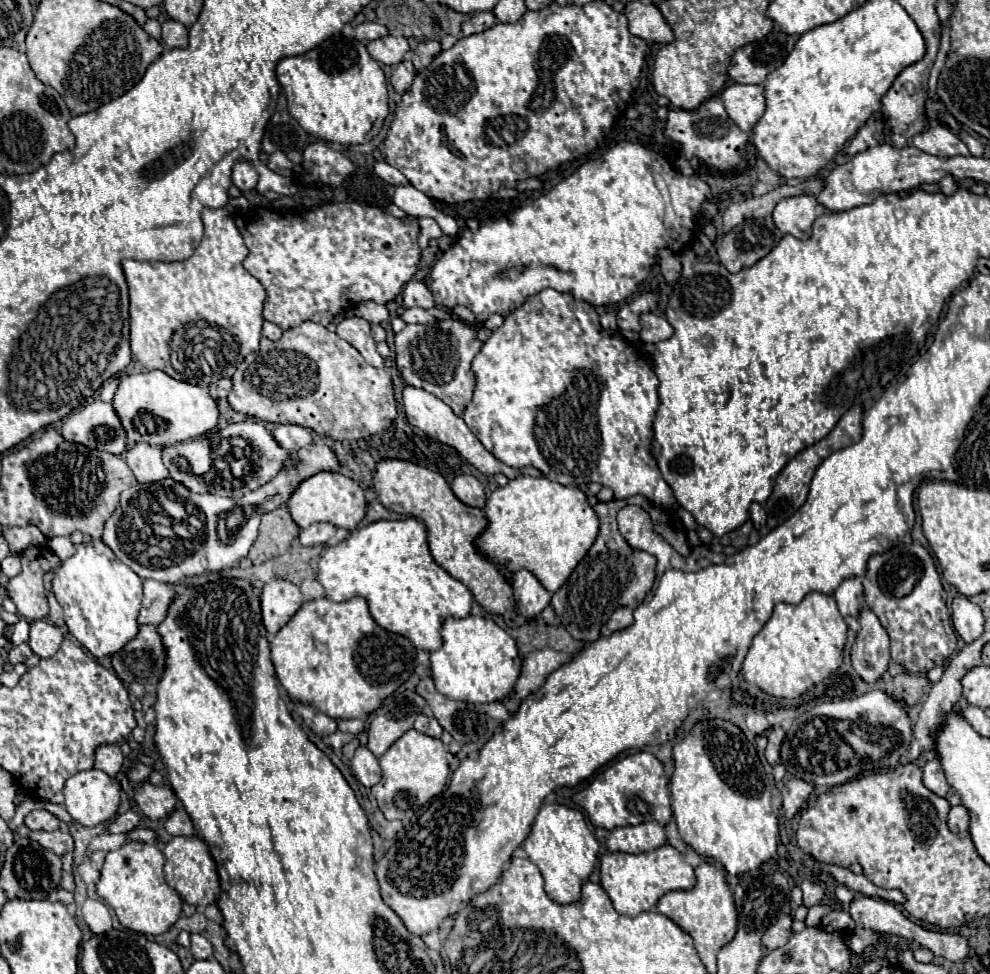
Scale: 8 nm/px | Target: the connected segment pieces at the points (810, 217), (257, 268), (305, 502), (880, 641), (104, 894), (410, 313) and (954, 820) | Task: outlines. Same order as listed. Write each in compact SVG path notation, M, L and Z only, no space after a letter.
M792 196L776 204L772 218L784 234L806 240L812 234L814 220L824 212L826 208L816 200L816 196Z
M332 202L308 212L298 212L290 218L270 208L252 208L236 216L236 226L248 248L248 256L242 264L256 280L260 280L268 294L264 300L264 320L274 322L282 330L290 330L306 320L328 326L340 310L352 308L364 300L386 304L402 292L404 284L412 280L418 270L420 228L416 218L404 222L368 204Z
M318 472L314 476L302 480L298 484L298 488L292 492L292 496L288 498L286 506L292 514L292 520L300 528L308 528L310 524L316 524L316 522L330 522L338 528L352 530L358 526L358 522L366 514L364 490L360 488L358 482L354 482L352 478L348 478L340 472Z
M862 610L858 622L862 624L862 630L857 634L852 647L851 664L856 674L872 684L882 678L882 674L888 670L890 664L890 650L888 650L888 634L884 632L880 620L874 612Z
M126 842L118 850L106 854L102 876L96 884L96 892L116 912L120 924L146 936L164 934L182 912L182 898L172 890L162 874L164 854L146 842Z
M406 308L400 318L406 324L432 324L432 322L436 322L436 318L430 316L424 308Z
M954 806L950 810L948 816L948 828L952 828L952 832L964 832L970 826L970 814L964 806Z

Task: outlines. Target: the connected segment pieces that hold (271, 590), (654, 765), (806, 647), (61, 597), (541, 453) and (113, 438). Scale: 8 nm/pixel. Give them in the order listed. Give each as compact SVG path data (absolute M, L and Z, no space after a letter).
M274 580L262 588L262 620L268 634L276 634L304 604L300 588L288 580Z
M650 752L630 754L606 770L598 774L588 788L576 792L572 800L586 810L590 822L600 828L618 828L618 826L634 826L648 820L656 820L666 826L672 818L670 794L668 794L668 778L664 774L664 766Z
M810 592L800 604L778 602L744 658L744 678L776 698L798 698L836 672L846 644L846 622L832 594Z
M102 540L76 544L74 556L66 558L54 572L52 592L64 608L70 634L96 658L112 656L138 632L138 612L142 600L142 578L132 572Z
M546 288L540 294L528 298L518 310L514 310L510 316L506 316L504 324L494 330L494 334L484 342L482 350L478 352L478 356L472 362L472 370L478 378L476 388L474 388L474 396L472 402L466 406L462 418L468 424L468 428L474 432L474 436L484 444L484 448L488 448L498 460L502 460L504 464L512 466L512 468L524 468L524 466L534 466L538 468L548 480L564 484L564 486L580 486L580 484L588 484L588 482L598 482L600 486L608 486L614 490L614 498L630 498L634 494L642 494L644 498L648 498L654 506L658 508L674 508L676 506L676 498L672 488L666 484L666 480L660 476L660 470L656 466L656 460L650 454L650 444L652 444L652 420L656 416L656 410L660 406L660 398L658 398L658 380L654 370L644 362L644 358L636 352L634 346L630 346L628 340L624 340L622 336L612 336L606 338L600 332L600 322L598 322L598 314L594 310L592 304L584 302L584 300L576 300L570 294Z
M94 400L72 412L58 430L64 440L86 448L120 454L126 450L126 432L110 402Z

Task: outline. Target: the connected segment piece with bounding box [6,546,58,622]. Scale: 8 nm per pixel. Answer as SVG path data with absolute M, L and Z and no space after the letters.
M30 546L20 552L22 572L8 580L8 596L18 608L18 614L28 622L48 616L48 600L44 594L44 568L58 566L56 554L46 546Z

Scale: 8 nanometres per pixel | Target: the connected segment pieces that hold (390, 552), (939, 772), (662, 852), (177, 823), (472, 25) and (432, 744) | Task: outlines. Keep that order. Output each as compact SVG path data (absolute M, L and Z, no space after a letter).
M416 518L406 520L378 520L356 528L346 540L328 546L318 560L318 582L326 590L326 598L332 602L344 602L352 596L362 596L368 602L370 614L378 626L402 634L408 638L416 648L432 652L440 648L442 636L440 626L444 618L466 618L472 608L472 594L470 590L456 578L452 578L442 566L438 566L428 550L426 542L426 526Z
M930 758L924 764L924 784L926 784L926 788L936 792L938 796L946 796L948 794L950 784L946 780L946 774L944 774L942 764L940 764L938 758Z
M670 844L642 854L606 852L600 858L600 884L610 896L614 908L626 916L636 916L640 912L652 910L660 896L670 890L688 890L694 886L694 882L694 868Z
M178 808L176 812L172 812L164 820L164 826L166 826L168 834L172 834L172 836L192 836L194 834L192 818L188 816L188 812L184 808Z
M476 12L470 20L466 20L462 24L462 32L464 32L464 36L470 36L470 34L478 34L482 30L488 30L494 24L496 24L494 12Z
M408 730L402 738L398 738L382 756L382 780L372 786L372 796L378 802L378 808L388 820L410 820L416 818L420 810L444 790L448 780L448 750L442 740L426 736L418 730Z

